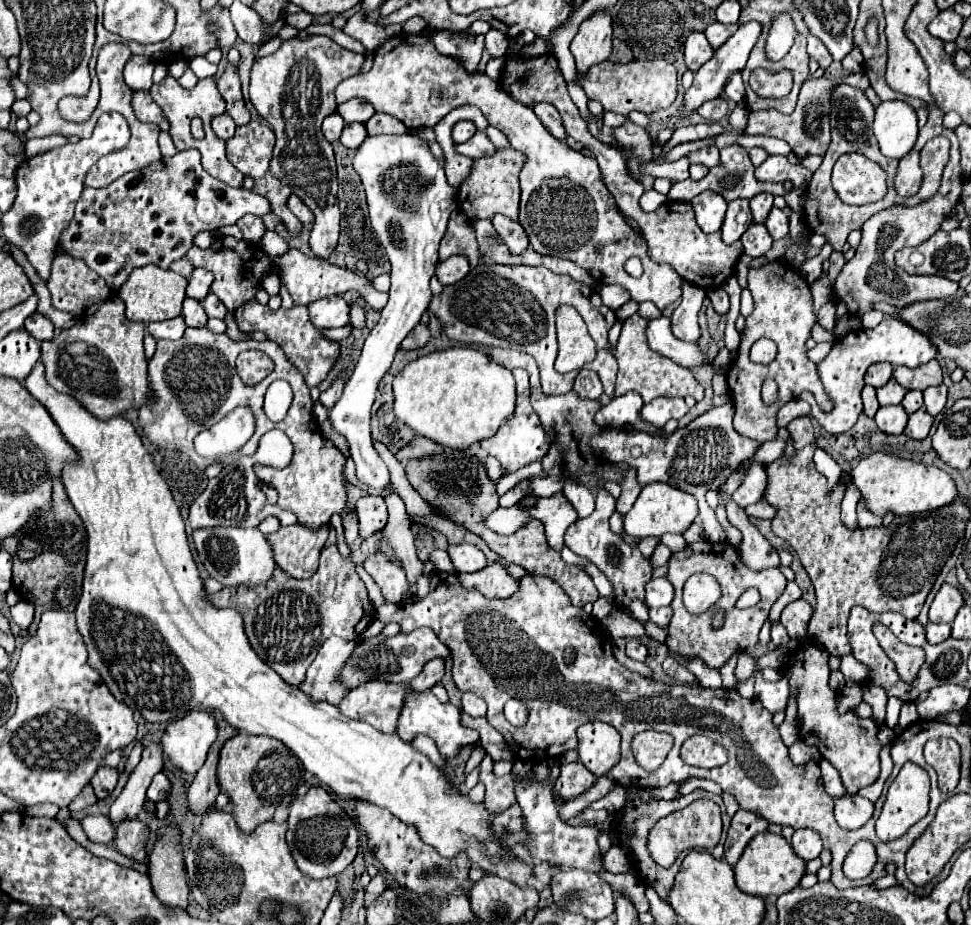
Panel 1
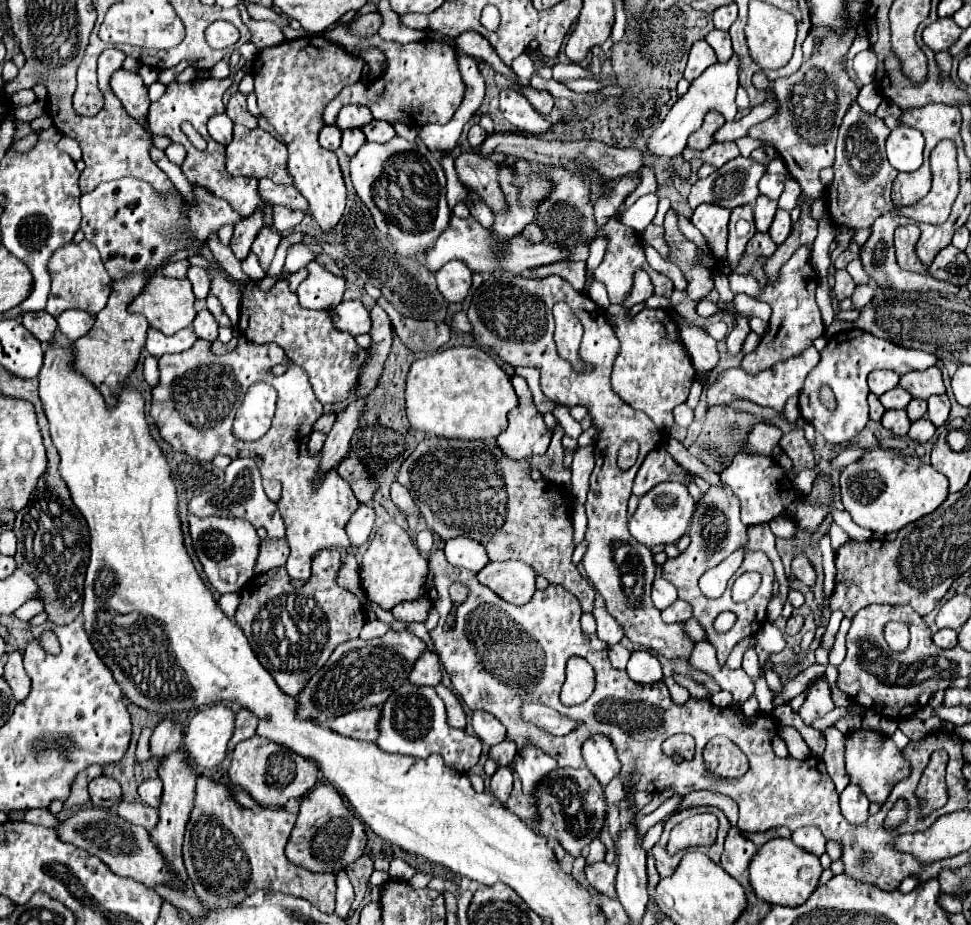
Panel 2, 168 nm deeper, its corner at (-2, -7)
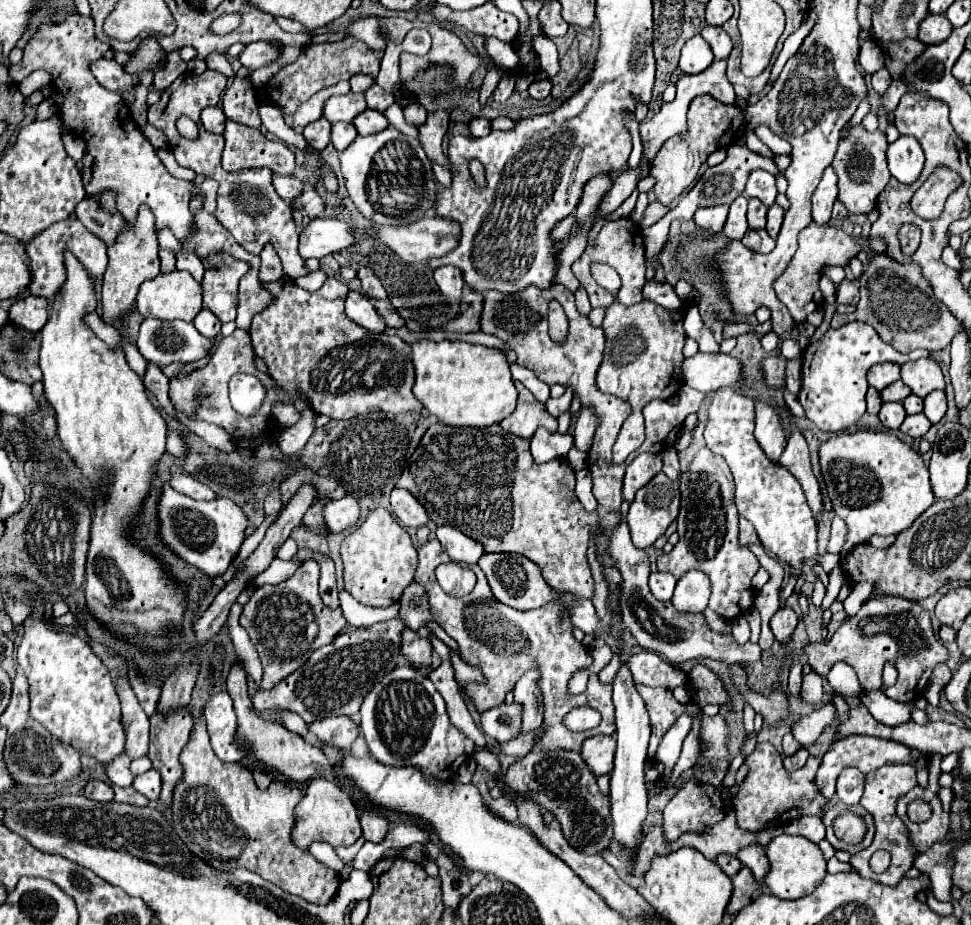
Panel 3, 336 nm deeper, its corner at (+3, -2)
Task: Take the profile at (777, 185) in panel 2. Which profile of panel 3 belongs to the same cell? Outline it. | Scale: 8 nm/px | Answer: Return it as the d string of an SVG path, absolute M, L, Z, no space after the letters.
M752 171L750 177L748 177L748 183L746 183L746 191L744 191L748 197L756 197L760 199L766 207L770 207L774 201L776 201L776 179L772 173L768 171Z

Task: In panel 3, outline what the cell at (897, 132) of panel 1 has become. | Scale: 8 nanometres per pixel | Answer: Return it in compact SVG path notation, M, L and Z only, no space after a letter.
M900 135L894 143L890 143L886 157L892 177L902 183L914 183L918 179L924 165L924 151L912 135Z

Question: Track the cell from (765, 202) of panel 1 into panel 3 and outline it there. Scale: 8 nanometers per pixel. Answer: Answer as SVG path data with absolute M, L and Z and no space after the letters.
M750 199L750 203L748 203L750 229L762 229L766 225L766 211L768 211L768 207L764 207L764 203L760 203L760 199Z

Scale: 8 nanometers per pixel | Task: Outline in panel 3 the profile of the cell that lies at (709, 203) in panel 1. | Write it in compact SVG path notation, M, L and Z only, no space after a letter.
M720 205L720 207L702 207L700 211L696 211L694 215L694 223L698 229L706 231L706 233L720 233L724 223L726 223L726 215L728 215L728 205Z

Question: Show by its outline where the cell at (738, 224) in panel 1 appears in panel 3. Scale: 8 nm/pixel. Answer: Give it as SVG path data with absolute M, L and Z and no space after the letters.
M740 195L732 205L730 205L730 213L728 213L728 221L724 225L724 235L728 239L736 239L740 241L744 237L744 233L748 231L748 223L746 223L746 207L748 207L748 199L744 195Z

